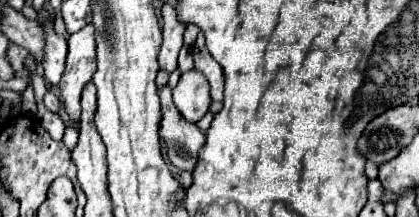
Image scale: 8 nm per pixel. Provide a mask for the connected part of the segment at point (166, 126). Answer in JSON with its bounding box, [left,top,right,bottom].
[158,84,204,172]

